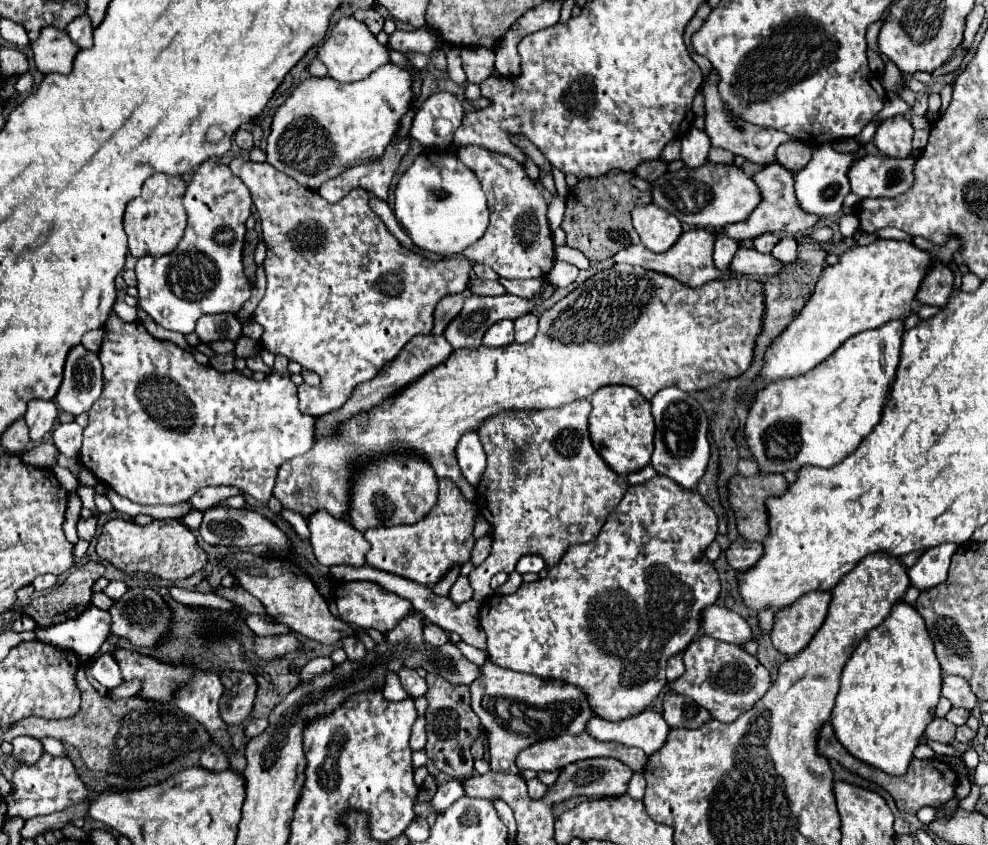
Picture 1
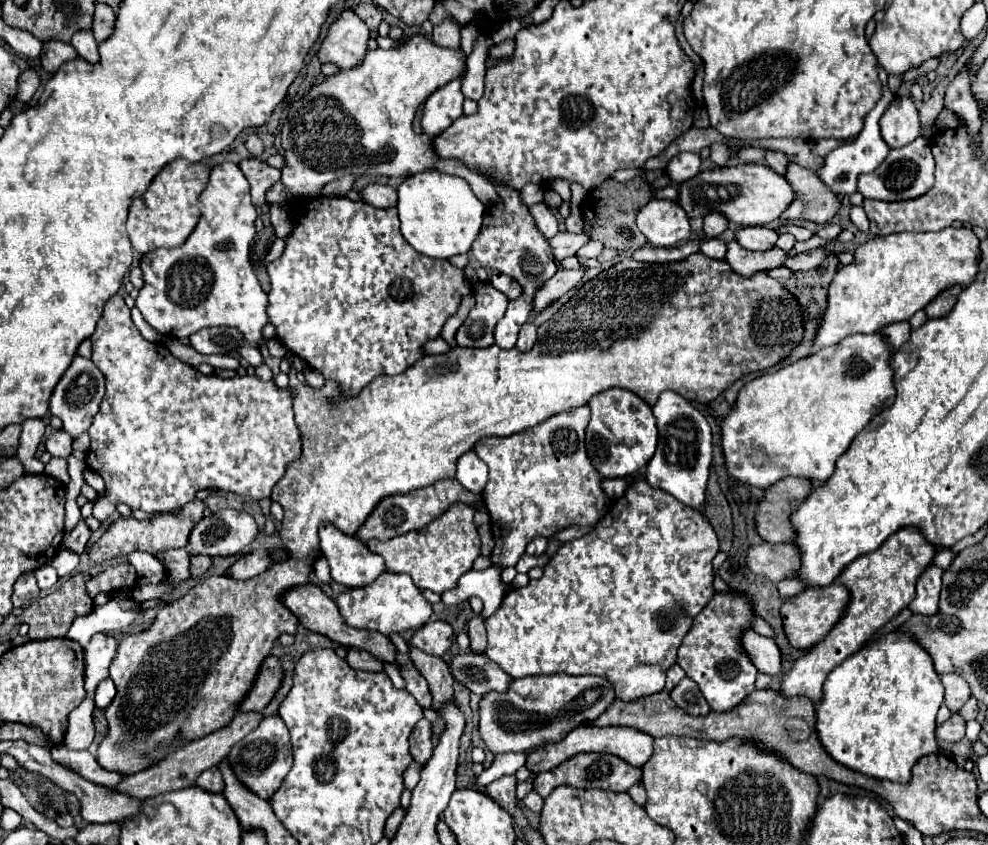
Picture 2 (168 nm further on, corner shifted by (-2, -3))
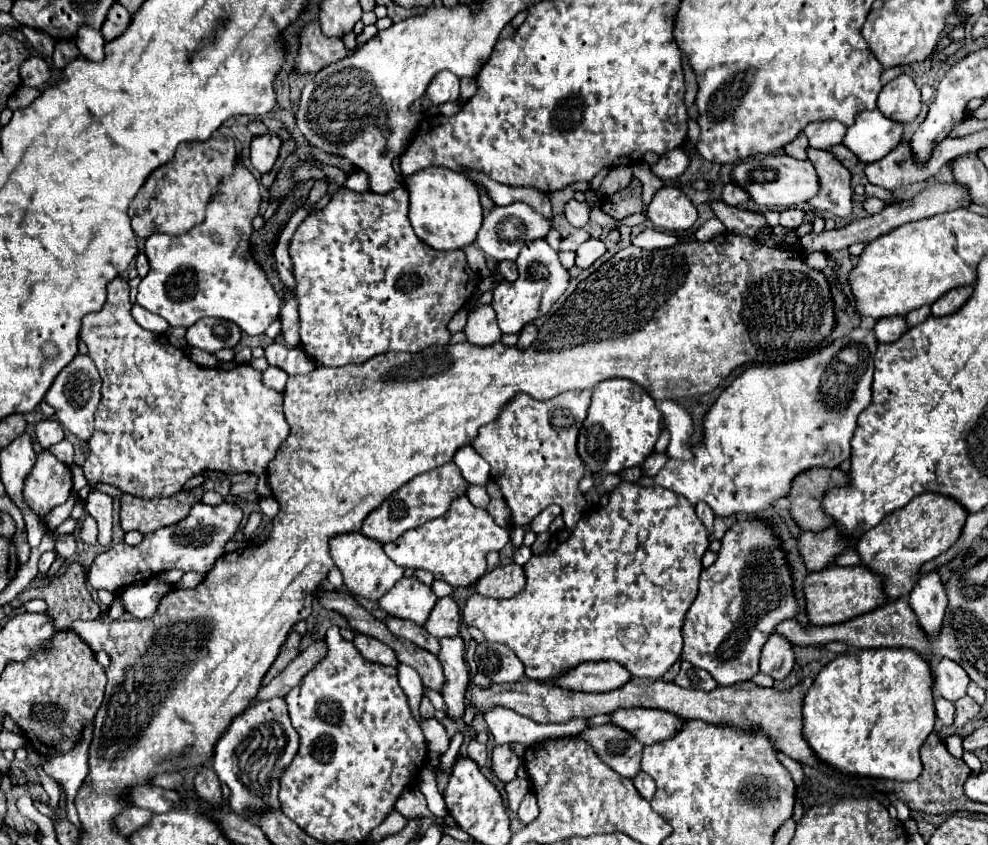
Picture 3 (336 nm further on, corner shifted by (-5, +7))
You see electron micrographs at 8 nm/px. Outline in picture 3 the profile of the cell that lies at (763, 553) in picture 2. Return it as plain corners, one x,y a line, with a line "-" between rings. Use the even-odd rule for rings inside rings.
833,526
823,532
803,532
799,538
799,550
811,572
831,566
839,554
853,546
855,544
841,544
841,540
837,540
837,528

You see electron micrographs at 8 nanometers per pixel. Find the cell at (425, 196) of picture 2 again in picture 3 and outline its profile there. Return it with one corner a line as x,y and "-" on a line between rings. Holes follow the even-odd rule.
425,168
405,180
411,196
409,220
415,234
435,250
463,250
473,244
481,228
483,210
479,204
479,192
473,182
463,174
449,168

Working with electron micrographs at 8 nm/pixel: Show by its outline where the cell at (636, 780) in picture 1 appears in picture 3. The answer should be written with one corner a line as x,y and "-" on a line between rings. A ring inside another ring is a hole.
639,772
635,778
633,778
633,782
635,782
635,788
639,790
639,794
645,798
645,800
651,800
653,798
653,794
655,794
655,782
651,780
651,776
647,776
645,772

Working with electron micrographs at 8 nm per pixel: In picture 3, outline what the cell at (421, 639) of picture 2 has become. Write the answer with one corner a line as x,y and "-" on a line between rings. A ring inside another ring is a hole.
445,596
435,604
435,608
433,608
433,612
425,624
425,630
429,634
433,634
435,638
457,636
459,634
459,630
457,630
459,620
461,620
461,616
459,616
457,602
451,596

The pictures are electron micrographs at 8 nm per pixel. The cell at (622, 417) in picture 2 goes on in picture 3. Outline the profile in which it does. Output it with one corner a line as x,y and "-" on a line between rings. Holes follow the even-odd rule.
611,378
593,388
593,400
577,438
577,452
589,472
599,476
617,474
625,468
641,466
653,454
659,434
661,412
655,408
655,400
635,382

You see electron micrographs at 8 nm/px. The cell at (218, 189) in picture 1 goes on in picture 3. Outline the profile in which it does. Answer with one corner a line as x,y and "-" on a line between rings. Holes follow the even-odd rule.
237,164
235,172
219,184
203,224
193,226
183,236
153,234
145,240
145,256
151,268
139,284
137,302
165,318
169,326
189,328
205,316
215,316
235,322
249,336
263,334
277,320
281,300
249,252
251,222
257,216
259,202
257,180
243,164

